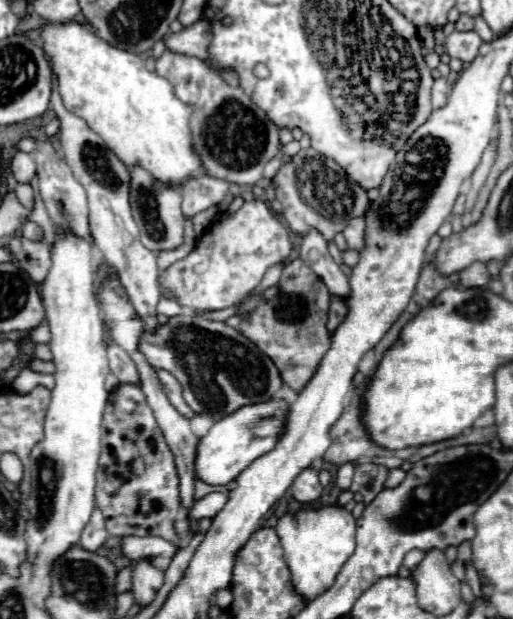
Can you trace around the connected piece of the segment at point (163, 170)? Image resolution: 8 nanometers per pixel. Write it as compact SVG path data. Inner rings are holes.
M78 21L44 23L40 27L40 41L44 55L50 61L54 75L58 77L58 93L62 95L64 107L70 113L82 117L88 127L92 127L92 131L96 131L104 143L108 143L108 147L126 167L140 165L148 169L156 179L170 185L180 185L182 179L202 169L200 159L196 159L196 153L192 151L192 139L188 131L188 119L192 113L190 107L174 97L172 85L164 77L144 67L142 55L110 45L98 37L96 29L90 23Z

